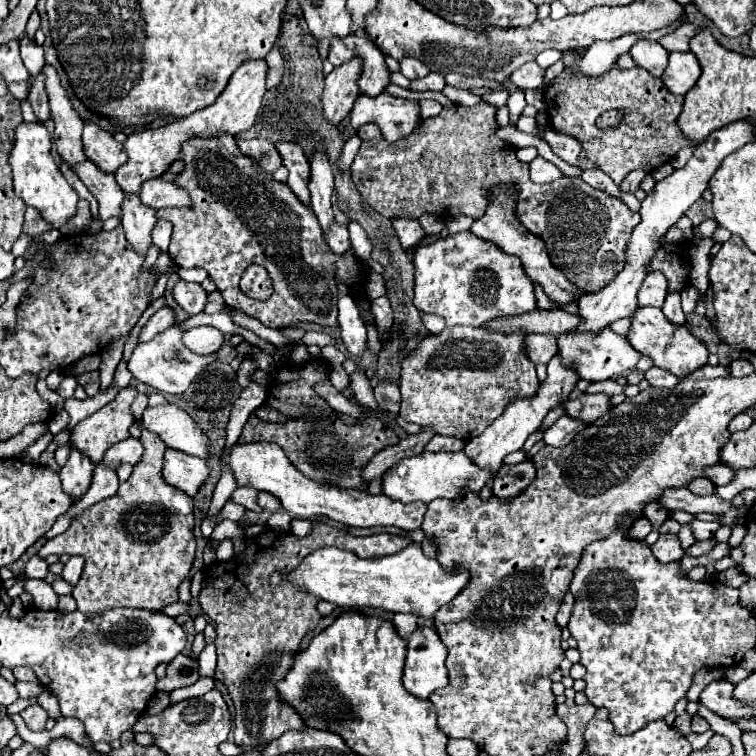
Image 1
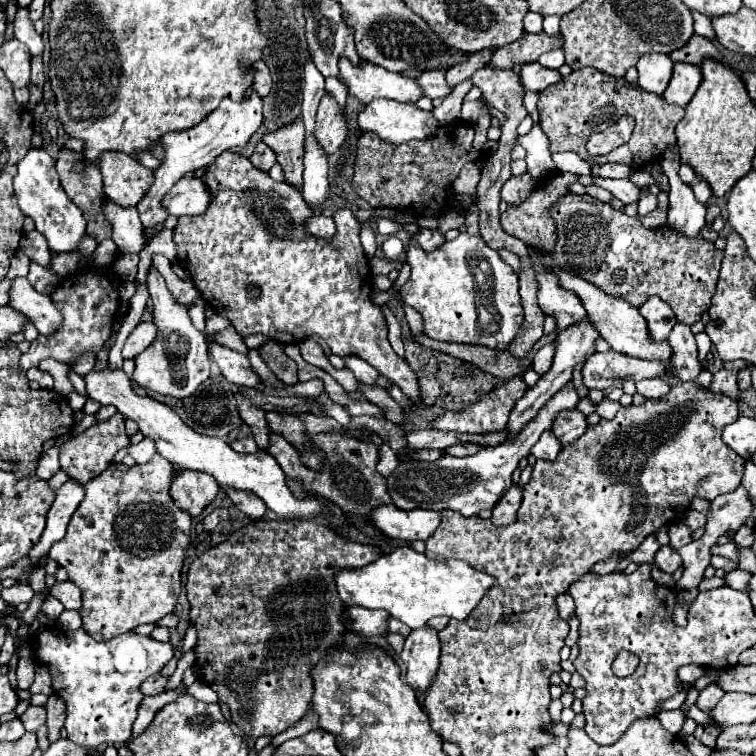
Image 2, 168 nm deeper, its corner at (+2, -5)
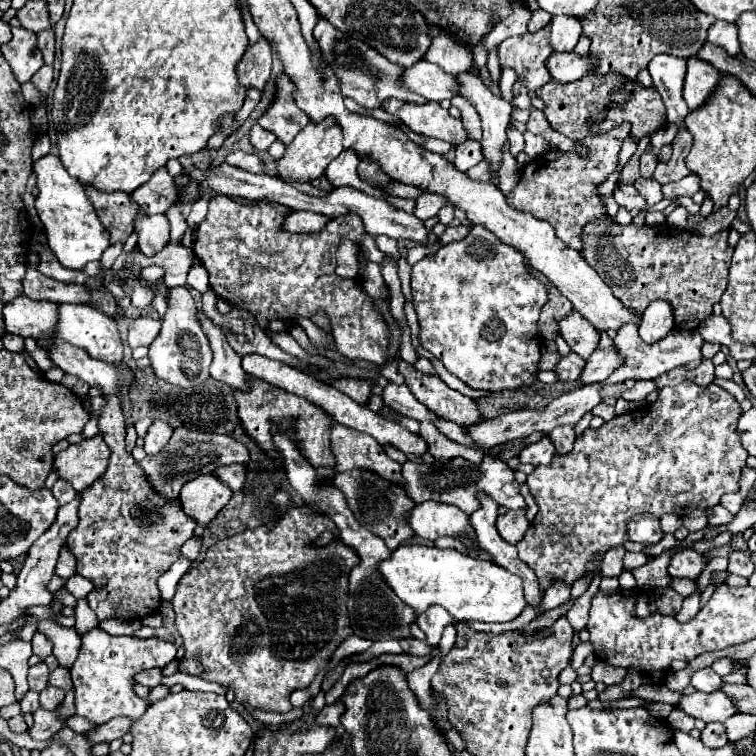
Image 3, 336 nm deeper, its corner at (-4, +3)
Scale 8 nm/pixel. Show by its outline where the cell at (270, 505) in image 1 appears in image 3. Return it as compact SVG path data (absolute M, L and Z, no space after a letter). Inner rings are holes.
M229 464L229 466L221 466L215 470L217 478L227 484L233 492L235 490L243 490L245 480L247 480L247 468L243 464Z

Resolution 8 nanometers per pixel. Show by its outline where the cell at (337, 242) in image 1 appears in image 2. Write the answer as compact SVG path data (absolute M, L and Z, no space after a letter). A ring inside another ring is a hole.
M313 214L311 218L307 218L305 222L305 232L309 232L315 238L323 238L323 240L331 240L335 234L335 222L331 216L323 216L323 214Z

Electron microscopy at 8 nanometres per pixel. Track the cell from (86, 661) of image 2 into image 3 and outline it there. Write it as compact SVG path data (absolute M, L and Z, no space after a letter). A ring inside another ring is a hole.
M99 626L81 636L81 648L75 664L69 668L75 690L75 714L87 722L99 726L111 718L123 716L137 720L147 710L147 702L141 700L133 686L135 674L149 668L167 666L177 654L177 646L163 638L137 638L137 636L111 636Z

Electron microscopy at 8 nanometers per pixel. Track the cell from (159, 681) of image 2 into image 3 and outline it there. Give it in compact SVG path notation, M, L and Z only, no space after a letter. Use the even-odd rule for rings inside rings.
M151 668L151 670L147 670L147 672L135 676L135 682L137 682L137 684L143 684L143 686L147 686L147 688L159 686L161 680L163 680L163 674L161 674L159 668Z

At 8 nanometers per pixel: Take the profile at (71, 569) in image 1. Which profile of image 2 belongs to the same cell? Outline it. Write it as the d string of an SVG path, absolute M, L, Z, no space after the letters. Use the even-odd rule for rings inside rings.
M71 580L55 582L55 586L51 586L51 596L57 598L65 606L65 610L79 610L81 608L81 592Z

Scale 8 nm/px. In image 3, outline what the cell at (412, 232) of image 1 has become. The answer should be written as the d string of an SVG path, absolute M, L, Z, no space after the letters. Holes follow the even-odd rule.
M447 226L437 242L439 244L449 244L449 242L455 242L455 240L463 240L467 234L469 234L467 226Z

